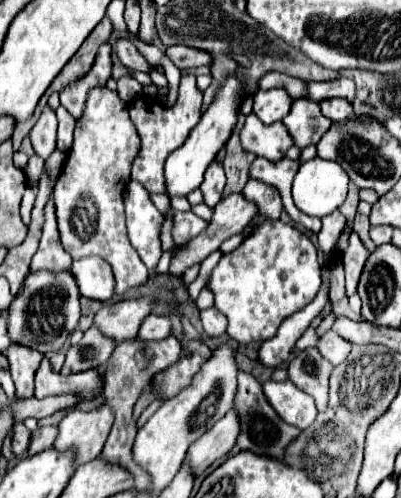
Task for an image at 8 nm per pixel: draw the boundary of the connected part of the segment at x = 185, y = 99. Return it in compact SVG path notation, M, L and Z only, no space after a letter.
M181 74L181 84L177 102L173 106L163 106L159 100L141 96L133 102L129 102L129 114L131 122L135 124L139 136L141 136L141 152L133 160L131 178L141 182L151 194L165 192L165 180L163 180L163 160L167 154L177 150L189 136L189 132L195 128L195 124L201 120L201 104L203 104L203 92L197 88L195 74Z

